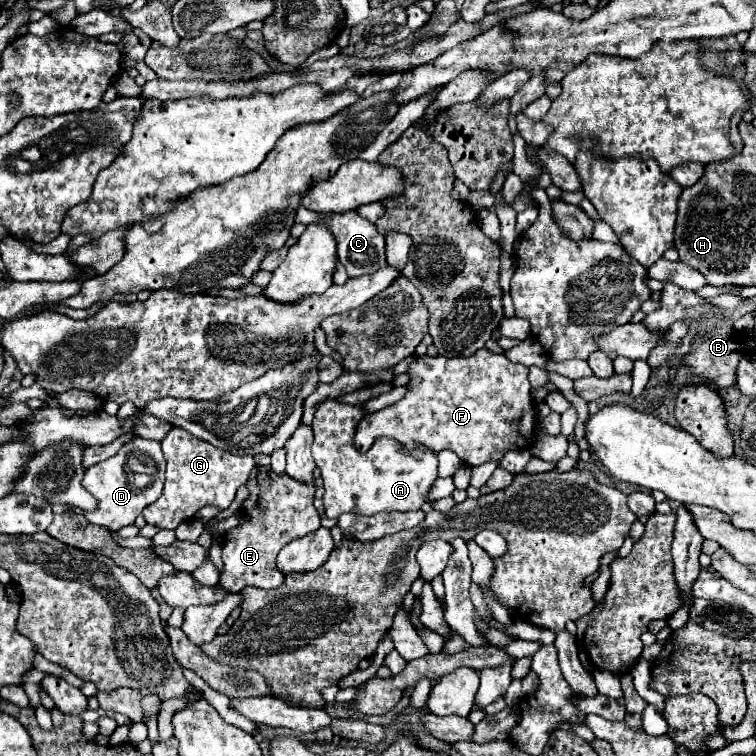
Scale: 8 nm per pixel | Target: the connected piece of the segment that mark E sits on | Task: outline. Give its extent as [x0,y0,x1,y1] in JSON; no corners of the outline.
[220,465,320,593]

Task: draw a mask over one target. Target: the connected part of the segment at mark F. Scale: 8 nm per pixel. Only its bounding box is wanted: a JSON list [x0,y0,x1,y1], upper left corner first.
[354,349,536,467]

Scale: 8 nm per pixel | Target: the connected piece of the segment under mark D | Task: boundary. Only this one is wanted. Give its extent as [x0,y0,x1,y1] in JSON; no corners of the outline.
[82,437,166,531]

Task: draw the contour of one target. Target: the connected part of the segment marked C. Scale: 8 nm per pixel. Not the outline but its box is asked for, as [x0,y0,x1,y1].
[296,207,388,277]

